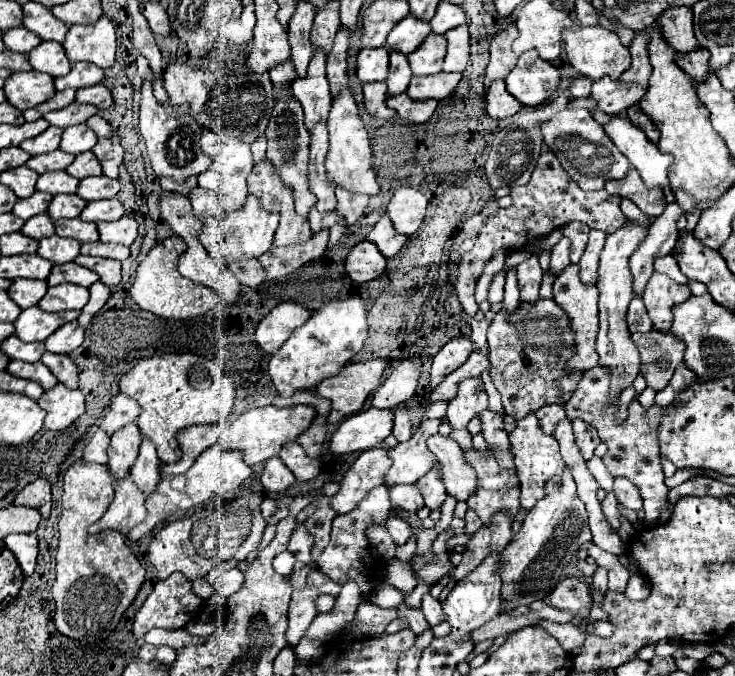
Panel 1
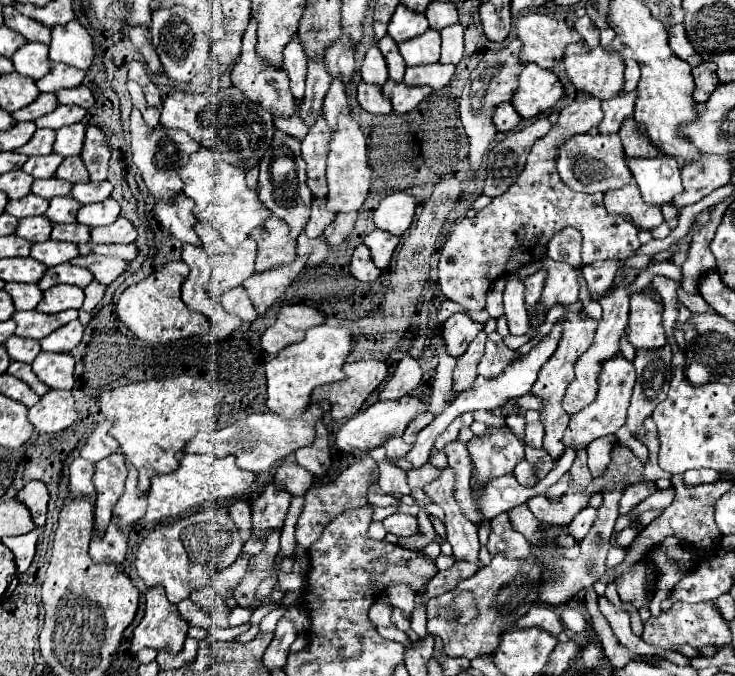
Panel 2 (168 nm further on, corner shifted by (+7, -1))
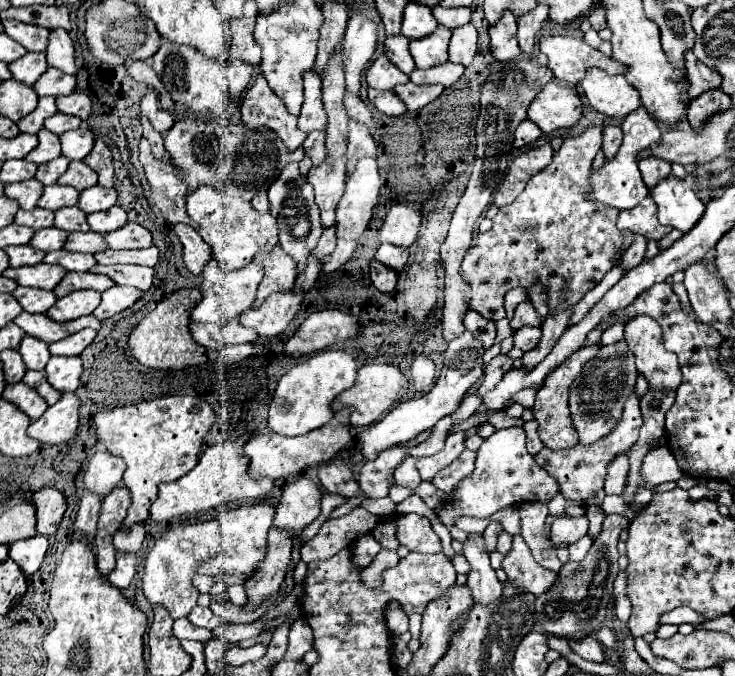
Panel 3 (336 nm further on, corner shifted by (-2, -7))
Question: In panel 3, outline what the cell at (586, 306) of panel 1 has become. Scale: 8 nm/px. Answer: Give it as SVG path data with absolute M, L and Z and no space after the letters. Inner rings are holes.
M598 343L580 347L580 351L576 351L576 355L570 355L564 363L560 363L560 367L556 367L556 371L552 371L552 375L548 375L548 379L536 393L536 403L532 407L532 413L534 413L534 419L538 421L538 435L548 449L566 449L566 447L578 445L576 429L572 427L572 417L568 411L568 391L570 391L572 379L576 379L576 375L582 371L582 367L590 359L596 357L598 349L600 349Z

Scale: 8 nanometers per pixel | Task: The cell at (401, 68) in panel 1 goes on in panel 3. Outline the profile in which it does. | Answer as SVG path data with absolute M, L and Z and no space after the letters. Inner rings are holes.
M394 35L394 37L386 37L384 41L384 53L386 57L406 75L410 75L414 71L414 59L408 51L408 39L404 35Z

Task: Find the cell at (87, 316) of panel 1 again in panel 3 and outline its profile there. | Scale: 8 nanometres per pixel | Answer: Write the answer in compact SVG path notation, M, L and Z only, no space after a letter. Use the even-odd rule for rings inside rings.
M114 285L114 287L110 287L108 291L102 293L102 301L100 301L100 305L96 307L96 311L92 315L96 319L104 321L104 319L120 313L122 309L130 307L138 297L142 297L142 293L136 287L120 287L120 285Z

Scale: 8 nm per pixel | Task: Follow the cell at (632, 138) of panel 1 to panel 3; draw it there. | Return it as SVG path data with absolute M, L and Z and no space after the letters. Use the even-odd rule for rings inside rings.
M674 175L656 183L656 187L650 189L650 197L658 205L660 223L684 233L690 231L704 213L704 203L696 197L696 191Z

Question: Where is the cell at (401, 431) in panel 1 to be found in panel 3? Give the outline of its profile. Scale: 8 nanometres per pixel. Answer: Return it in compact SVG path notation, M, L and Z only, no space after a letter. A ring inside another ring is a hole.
M406 457L394 471L394 479L396 479L396 485L400 487L410 487L410 489L416 489L420 485L420 473L416 471L416 459L420 457Z

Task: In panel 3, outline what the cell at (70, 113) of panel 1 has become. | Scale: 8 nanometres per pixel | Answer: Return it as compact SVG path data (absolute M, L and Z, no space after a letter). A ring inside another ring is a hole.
M56 113L50 119L44 121L44 127L56 135L62 135L70 129L78 129L82 125L80 117L72 117L72 115L64 115L64 113Z

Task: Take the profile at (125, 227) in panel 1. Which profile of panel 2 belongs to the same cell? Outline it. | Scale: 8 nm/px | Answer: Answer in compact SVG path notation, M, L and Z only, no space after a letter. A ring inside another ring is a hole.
M119 217L113 225L95 227L91 231L91 241L93 243L135 243L137 231L131 221L127 221L125 217Z

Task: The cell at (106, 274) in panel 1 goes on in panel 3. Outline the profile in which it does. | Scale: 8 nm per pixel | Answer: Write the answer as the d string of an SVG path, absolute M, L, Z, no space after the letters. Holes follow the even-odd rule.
M94 265L90 269L92 273L102 273L108 275L116 285L132 285L140 291L148 291L152 285L152 267L142 267L142 265Z

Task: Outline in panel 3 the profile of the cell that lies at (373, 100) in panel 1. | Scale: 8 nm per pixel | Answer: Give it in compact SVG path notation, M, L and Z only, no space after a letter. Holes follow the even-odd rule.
M368 89L368 101L382 111L384 115L390 117L398 117L406 111L406 105L396 97L394 91L376 91L376 89Z

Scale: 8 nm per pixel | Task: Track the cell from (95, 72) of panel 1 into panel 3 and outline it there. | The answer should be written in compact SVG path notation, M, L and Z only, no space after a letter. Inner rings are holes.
M48 69L36 83L34 83L34 89L40 97L44 95L52 95L52 97L58 97L58 95L70 95L76 91L76 77L74 75L66 75L62 71L56 71L56 69Z

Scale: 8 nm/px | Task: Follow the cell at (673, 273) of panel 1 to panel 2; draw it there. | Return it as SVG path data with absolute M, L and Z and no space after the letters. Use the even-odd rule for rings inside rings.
M679 287L679 301L681 301L691 313L713 313L713 309L705 303L705 299L703 299L701 295L683 293L681 287Z

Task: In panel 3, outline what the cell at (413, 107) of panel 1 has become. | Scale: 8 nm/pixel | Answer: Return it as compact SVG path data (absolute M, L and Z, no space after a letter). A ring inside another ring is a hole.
M404 83L394 89L394 93L404 101L408 111L418 111L426 107L430 101L434 101L440 93L444 91L442 85L414 85L414 83Z

